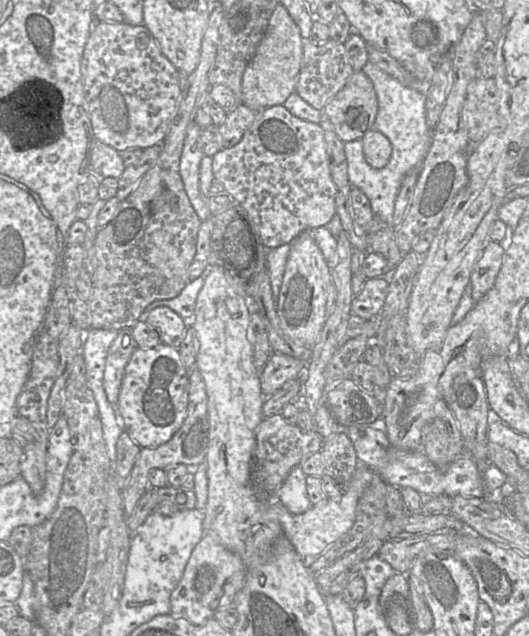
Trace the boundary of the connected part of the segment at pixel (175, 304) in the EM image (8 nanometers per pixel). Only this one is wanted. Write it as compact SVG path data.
M208 265L205 271L197 279L188 281L180 294L176 297L172 299L156 300L150 303L141 314L139 320L145 321L149 312L160 306L169 307L183 319L194 316L196 299L209 273L210 266Z

